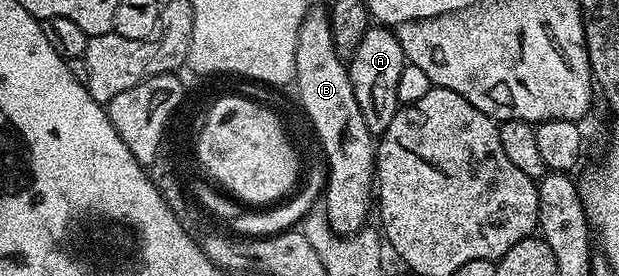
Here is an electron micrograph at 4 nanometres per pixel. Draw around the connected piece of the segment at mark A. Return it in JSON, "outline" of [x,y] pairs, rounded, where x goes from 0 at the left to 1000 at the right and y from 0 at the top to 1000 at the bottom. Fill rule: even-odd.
{"outline":[[[614,91],[596,94],[593,120],[586,120],[586,149],[580,149],[580,178],[574,178],[570,210],[562,217],[574,366],[580,366],[586,438],[593,438],[593,467],[604,496],[614,496],[645,399],[645,275],[656,225],[651,163],[645,163],[638,120]]]}

